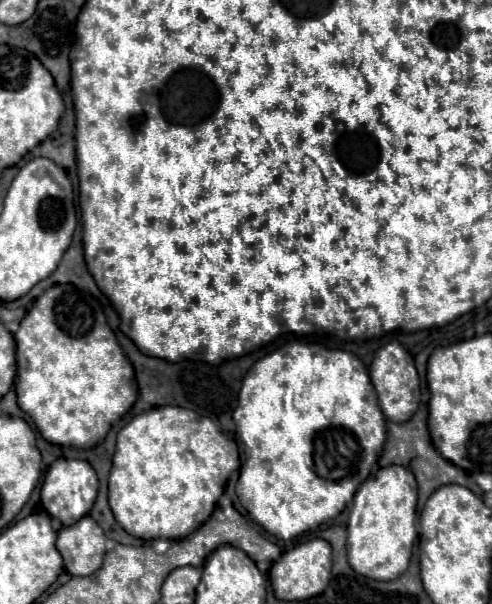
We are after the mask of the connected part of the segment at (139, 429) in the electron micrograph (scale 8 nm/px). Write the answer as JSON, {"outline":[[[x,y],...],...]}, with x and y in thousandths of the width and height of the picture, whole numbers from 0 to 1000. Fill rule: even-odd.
{"outline":[[[366,672],[309,675],[262,699],[236,725],[236,748],[220,795],[220,831],[240,868],[289,894],[362,894],[402,877],[407,868],[431,851],[443,825],[455,815],[463,788],[490,772],[480,732],[463,728],[427,692]]]}

